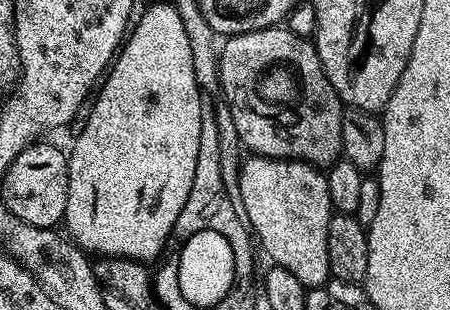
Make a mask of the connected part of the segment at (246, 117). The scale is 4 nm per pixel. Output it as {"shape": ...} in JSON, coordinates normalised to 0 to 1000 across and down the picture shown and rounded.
{"shape":[[[633,81],[598,87],[596,94],[569,94],[560,106],[533,106],[509,116],[491,142],[484,184],[484,261],[489,297],[502,316],[502,345],[511,355],[511,384],[520,394],[520,423],[529,432],[529,448],[564,500],[582,500],[589,513],[664,513],[671,526],[691,529],[709,545],[731,542],[736,526],[749,526],[760,500],[760,361],[764,335],[753,319],[747,287],[729,261],[729,248],[716,219],[716,200],[707,181],[707,165],[698,155],[696,135],[676,119],[658,119],[658,106],[642,100]]]}

